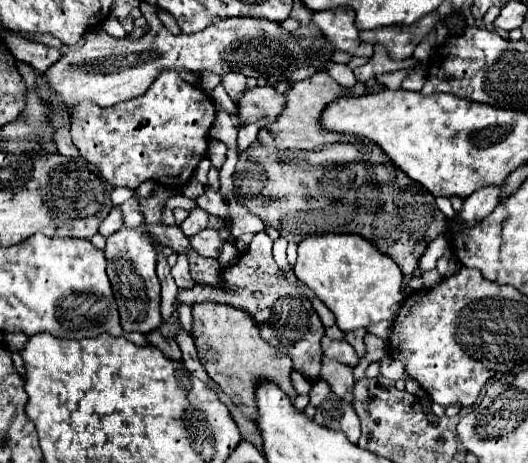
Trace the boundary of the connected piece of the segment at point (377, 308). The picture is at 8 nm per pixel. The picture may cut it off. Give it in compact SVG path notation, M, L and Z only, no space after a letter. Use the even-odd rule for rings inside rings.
M311 235L311 237L305 237L299 243L295 275L327 305L327 309L335 315L337 327L341 331L355 331L361 327L367 329L369 325L375 325L383 319L393 321L397 317L401 301L405 299L401 295L401 287L403 287L401 269L387 255L379 253L369 241L363 241L363 237L355 237L355 235Z

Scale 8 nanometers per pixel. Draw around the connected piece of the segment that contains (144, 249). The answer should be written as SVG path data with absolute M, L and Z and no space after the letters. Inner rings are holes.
M123 227L111 237L107 237L105 257L107 257L107 273L111 279L113 293L115 293L115 301L119 305L123 331L125 333L155 331L161 325L163 317L161 317L161 285L155 275L157 253L151 241L139 229Z

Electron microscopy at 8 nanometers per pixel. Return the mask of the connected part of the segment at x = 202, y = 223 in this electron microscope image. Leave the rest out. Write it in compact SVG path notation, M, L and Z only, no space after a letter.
M195 207L195 209L189 211L187 219L179 225L179 229L181 229L187 237L191 237L191 235L195 235L195 233L199 233L199 231L203 231L203 229L207 227L207 219L209 219L209 213L203 211L201 207Z

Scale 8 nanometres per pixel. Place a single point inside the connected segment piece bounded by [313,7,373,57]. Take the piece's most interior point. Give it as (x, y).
(338, 25)

